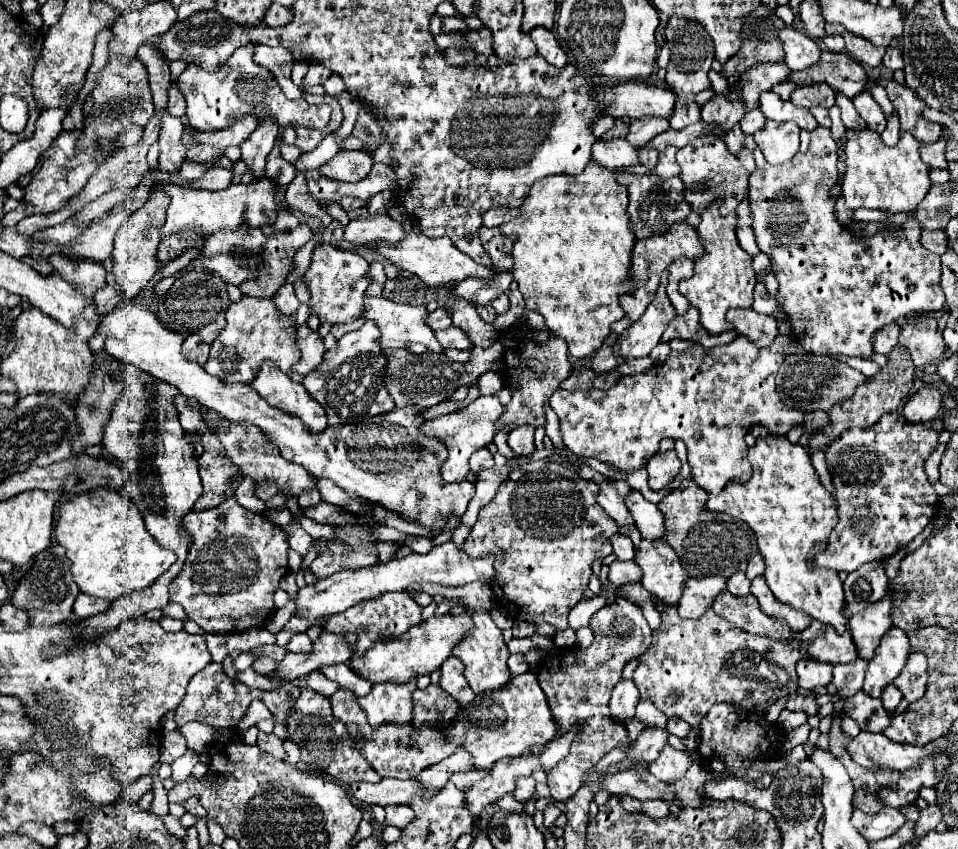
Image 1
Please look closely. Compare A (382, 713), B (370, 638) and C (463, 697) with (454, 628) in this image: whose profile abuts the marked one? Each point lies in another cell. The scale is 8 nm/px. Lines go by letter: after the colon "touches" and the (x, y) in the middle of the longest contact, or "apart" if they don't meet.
A: touches (394, 683)
B: touches (386, 637)
C: touches (444, 660)

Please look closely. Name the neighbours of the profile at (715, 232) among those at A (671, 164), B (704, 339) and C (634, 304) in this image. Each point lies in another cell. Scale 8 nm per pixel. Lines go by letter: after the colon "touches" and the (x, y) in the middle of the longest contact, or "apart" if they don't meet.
A: apart
B: touches (703, 326)
C: touches (700, 243)

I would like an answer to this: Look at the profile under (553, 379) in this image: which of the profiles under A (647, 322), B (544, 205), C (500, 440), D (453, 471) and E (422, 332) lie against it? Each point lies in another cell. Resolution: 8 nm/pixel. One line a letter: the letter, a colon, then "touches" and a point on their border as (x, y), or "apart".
A: apart
B: touches (560, 337)
C: touches (503, 432)
D: touches (497, 420)
E: apart

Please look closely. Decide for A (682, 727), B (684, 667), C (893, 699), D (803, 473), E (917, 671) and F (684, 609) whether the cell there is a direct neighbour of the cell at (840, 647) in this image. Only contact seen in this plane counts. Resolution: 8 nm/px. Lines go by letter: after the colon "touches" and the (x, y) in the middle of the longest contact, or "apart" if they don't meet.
A: apart
B: touches (798, 640)
C: apart
D: touches (831, 626)
E: apart
F: apart

